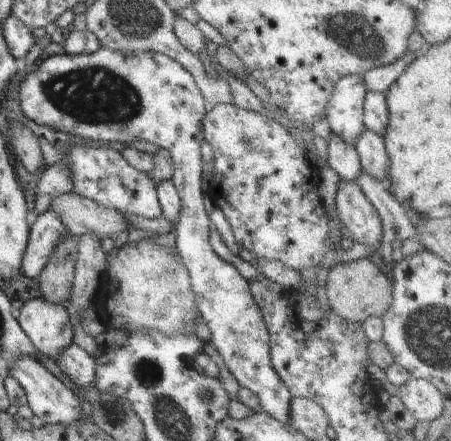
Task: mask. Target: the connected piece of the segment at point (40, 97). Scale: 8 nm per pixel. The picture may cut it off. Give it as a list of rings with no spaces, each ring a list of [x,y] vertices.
[[[101,47],[90,55],[55,55],[43,62],[25,78],[20,88],[20,106],[24,115],[36,124],[44,124],[56,131],[99,140],[130,144],[145,141],[168,150],[173,163],[174,184],[182,202],[181,218],[175,224],[176,250],[191,279],[191,292],[199,316],[204,320],[212,334],[211,345],[224,359],[232,376],[240,387],[247,388],[258,397],[261,411],[281,424],[290,424],[290,404],[292,396],[272,369],[269,356],[269,333],[259,307],[254,301],[249,282],[234,266],[221,260],[209,244],[209,229],[212,224],[207,215],[208,199],[201,191],[204,161],[201,156],[203,142],[203,119],[206,114],[205,103],[196,87],[195,81],[176,60],[153,51],[122,53]]]

